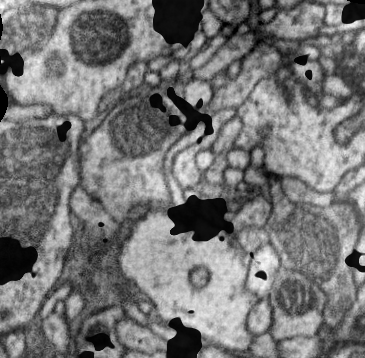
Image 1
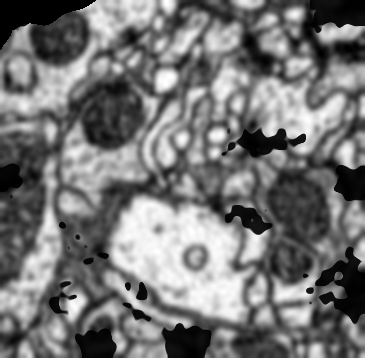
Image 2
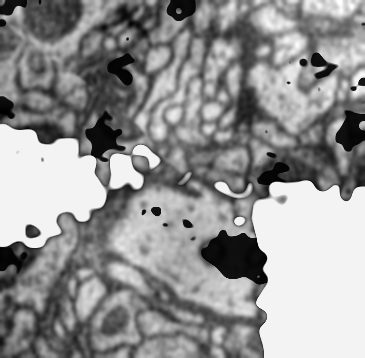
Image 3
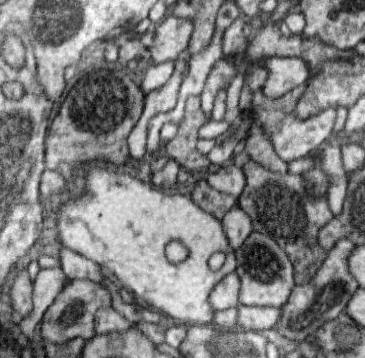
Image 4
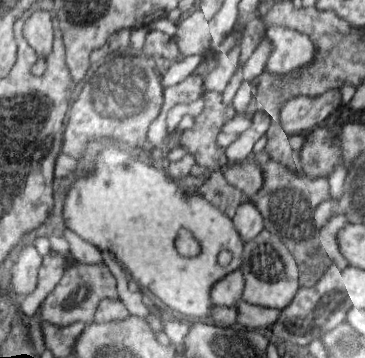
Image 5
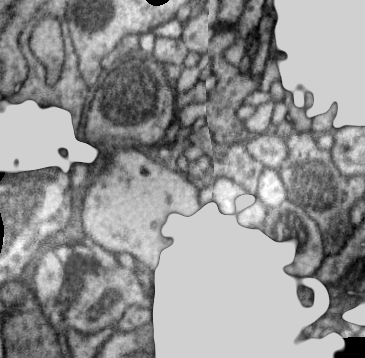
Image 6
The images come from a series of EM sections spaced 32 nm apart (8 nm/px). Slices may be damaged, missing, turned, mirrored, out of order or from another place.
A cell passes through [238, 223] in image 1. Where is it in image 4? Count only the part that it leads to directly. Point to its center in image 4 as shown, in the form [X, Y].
[230, 179]

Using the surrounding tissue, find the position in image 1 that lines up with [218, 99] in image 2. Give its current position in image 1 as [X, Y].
[247, 123]

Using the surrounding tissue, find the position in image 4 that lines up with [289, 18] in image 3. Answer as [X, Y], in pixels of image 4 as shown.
[292, 44]

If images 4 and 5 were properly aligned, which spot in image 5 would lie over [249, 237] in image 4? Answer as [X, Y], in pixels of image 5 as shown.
[259, 237]

